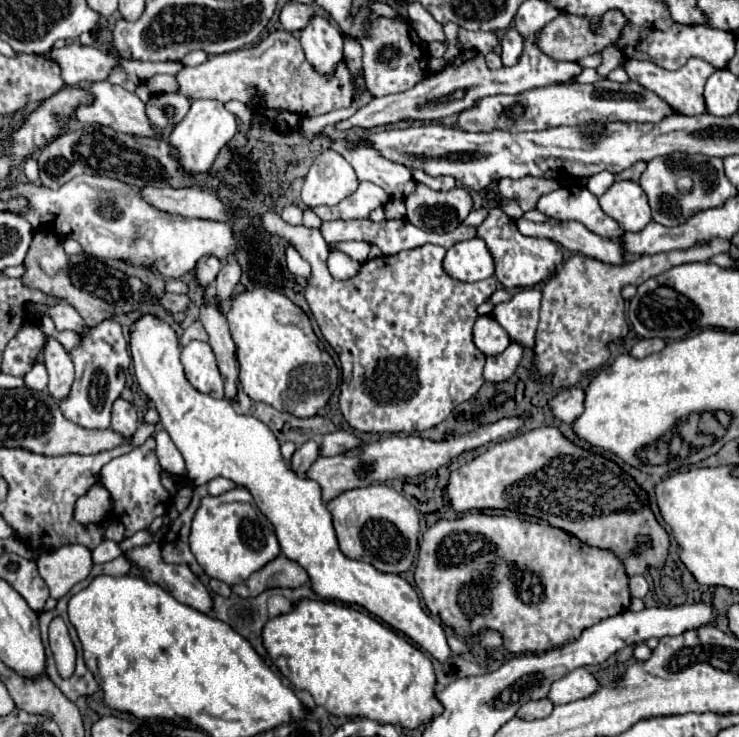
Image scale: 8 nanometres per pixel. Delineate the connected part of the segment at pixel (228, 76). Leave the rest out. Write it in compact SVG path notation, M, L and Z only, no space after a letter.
M274 31L258 45L214 55L196 67L182 67L176 75L178 93L186 99L218 99L242 101L250 105L254 93L266 95L266 107L284 109L302 117L322 115L352 105L352 77L346 63L340 63L332 77L318 75L304 59L300 41L288 31Z

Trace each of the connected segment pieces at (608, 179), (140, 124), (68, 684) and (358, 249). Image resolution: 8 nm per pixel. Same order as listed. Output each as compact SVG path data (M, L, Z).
M602 171L602 173L592 175L592 177L588 179L586 187L588 187L588 191L590 191L590 193L594 193L596 197L602 197L602 195L606 193L606 189L608 189L608 187L610 187L614 181L616 181L616 177L614 177L612 173Z
M108 81L92 83L88 87L88 91L94 95L94 103L88 105L88 107L80 107L76 111L78 121L106 125L110 129L116 129L116 131L132 135L132 137L160 137L160 133L156 133L154 125L148 121L146 105L140 101L140 97L136 93L130 93L130 91L122 89L120 85L110 85Z
M72 631L70 633L72 639L74 639L74 645L78 649L78 661L76 661L76 671L70 679L62 679L56 671L56 665L54 665L54 659L50 655L50 649L46 651L48 653L48 667L46 667L46 673L48 677L54 681L54 685L70 699L70 701L76 701L78 697L88 697L92 693L96 693L100 689L100 685L96 683L94 675L88 671L88 667L84 665L84 659L82 659L82 651L80 651L80 641L76 637L76 633Z
M346 241L346 243L332 243L330 245L332 249L338 249L342 253L346 253L350 259L358 261L358 263L364 263L368 259L368 253L370 253L370 245L364 243L364 241Z

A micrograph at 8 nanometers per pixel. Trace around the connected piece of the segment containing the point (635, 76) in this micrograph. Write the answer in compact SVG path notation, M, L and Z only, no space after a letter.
M628 59L624 69L626 69L626 73L630 75L632 81L644 85L648 91L654 91L676 113L686 115L686 117L706 113L706 105L704 105L704 81L708 81L708 77L716 71L712 65L708 65L708 61L704 61L704 59L690 59L684 67L680 67L676 71L668 71L668 69L662 69L662 67L654 65L654 63L648 63L648 61Z

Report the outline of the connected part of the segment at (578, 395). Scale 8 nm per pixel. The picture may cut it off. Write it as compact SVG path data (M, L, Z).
M570 387L570 389L564 389L562 393L554 395L548 401L548 407L550 407L550 411L554 413L556 419L560 419L560 421L570 425L584 409L582 401L584 401L584 389Z

